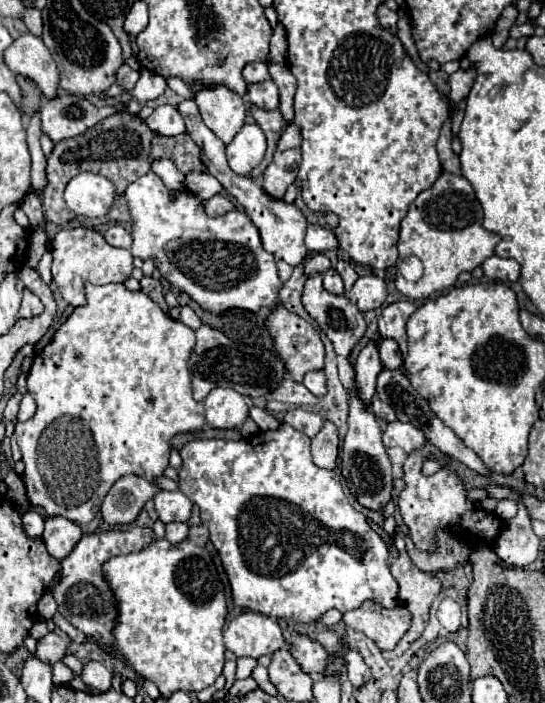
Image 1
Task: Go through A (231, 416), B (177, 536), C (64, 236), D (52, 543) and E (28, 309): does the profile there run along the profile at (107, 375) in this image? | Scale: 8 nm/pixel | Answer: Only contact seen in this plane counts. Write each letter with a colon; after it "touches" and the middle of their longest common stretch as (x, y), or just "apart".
A: touches (204, 412)
B: apart
C: touches (97, 285)
D: touches (64, 517)
E: apart

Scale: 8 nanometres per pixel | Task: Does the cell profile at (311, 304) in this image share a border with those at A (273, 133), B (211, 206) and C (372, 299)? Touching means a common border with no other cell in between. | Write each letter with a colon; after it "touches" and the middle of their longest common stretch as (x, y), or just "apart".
A: apart
B: apart
C: touches (353, 303)

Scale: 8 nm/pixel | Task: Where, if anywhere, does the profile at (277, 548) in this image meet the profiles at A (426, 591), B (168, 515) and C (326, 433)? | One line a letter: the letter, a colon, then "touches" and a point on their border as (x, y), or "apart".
A: touches (397, 583)
B: touches (187, 495)
C: touches (313, 460)

